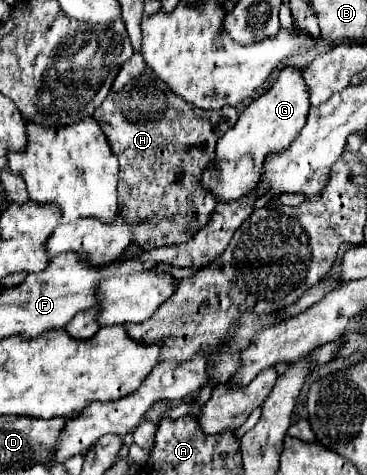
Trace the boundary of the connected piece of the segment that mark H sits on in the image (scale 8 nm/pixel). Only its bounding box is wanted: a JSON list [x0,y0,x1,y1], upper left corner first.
[93,54,227,250]

